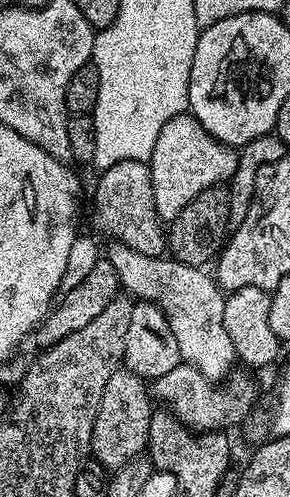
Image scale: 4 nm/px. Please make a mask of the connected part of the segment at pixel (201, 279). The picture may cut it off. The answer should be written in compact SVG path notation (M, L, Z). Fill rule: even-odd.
M112 242L106 250L106 261L112 265L118 276L121 287L133 299L152 302L166 316L170 324L171 332L178 341L178 350L181 361L199 371L204 378L211 382L218 382L224 377L230 366L236 362L236 350L233 348L233 341L225 326L225 291L221 290L215 277L207 269L199 266L187 266L177 262L171 256L142 256L134 252L132 248L126 248L121 242Z

